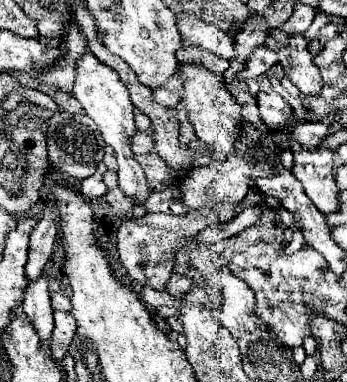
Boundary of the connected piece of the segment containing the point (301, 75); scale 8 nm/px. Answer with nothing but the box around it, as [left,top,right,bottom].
[265,34,321,92]

